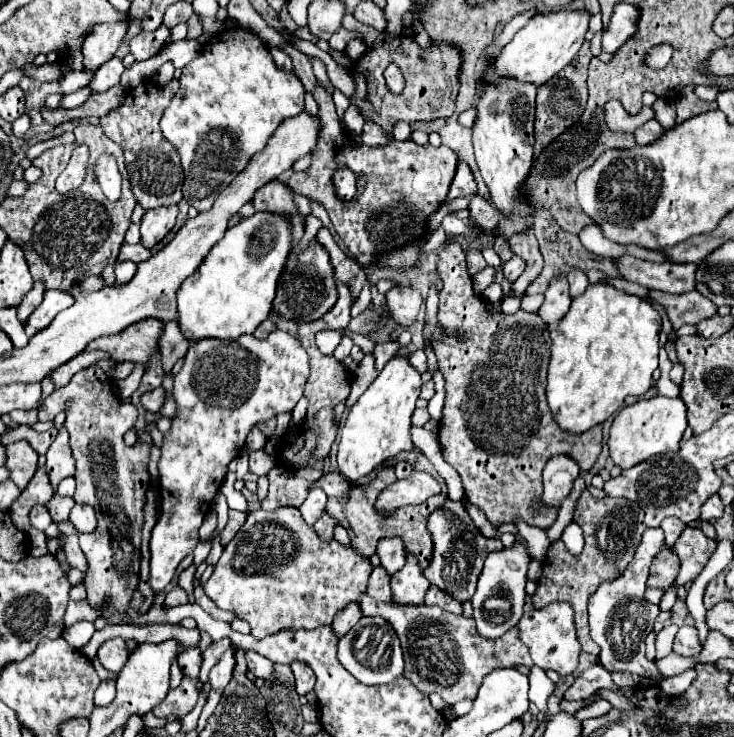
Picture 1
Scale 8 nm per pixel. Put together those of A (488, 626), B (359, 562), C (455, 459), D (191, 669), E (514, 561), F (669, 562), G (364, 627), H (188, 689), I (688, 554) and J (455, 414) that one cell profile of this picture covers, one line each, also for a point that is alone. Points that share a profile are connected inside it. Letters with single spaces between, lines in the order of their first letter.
A E
B
C J
D
F
G
H
I

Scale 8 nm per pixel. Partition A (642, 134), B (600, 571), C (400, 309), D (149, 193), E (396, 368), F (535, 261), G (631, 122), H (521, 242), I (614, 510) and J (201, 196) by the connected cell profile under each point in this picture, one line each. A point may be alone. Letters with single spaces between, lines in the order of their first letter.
A
B I
C
D
E
F H
G
J

